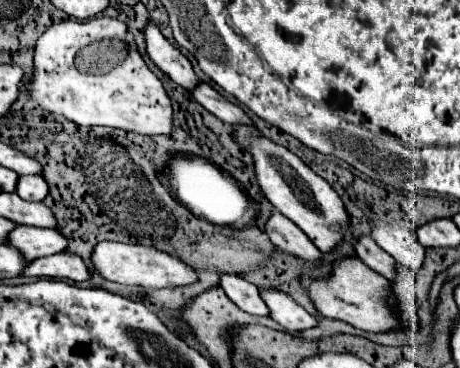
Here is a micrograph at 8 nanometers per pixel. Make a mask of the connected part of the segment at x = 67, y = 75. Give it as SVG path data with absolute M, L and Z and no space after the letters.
M94 17L88 21L60 21L54 23L36 43L34 65L36 77L32 83L32 97L48 111L68 117L78 125L106 125L114 129L134 131L138 135L170 135L172 133L172 103L162 81L148 69L138 47L126 41L126 23L110 17Z

